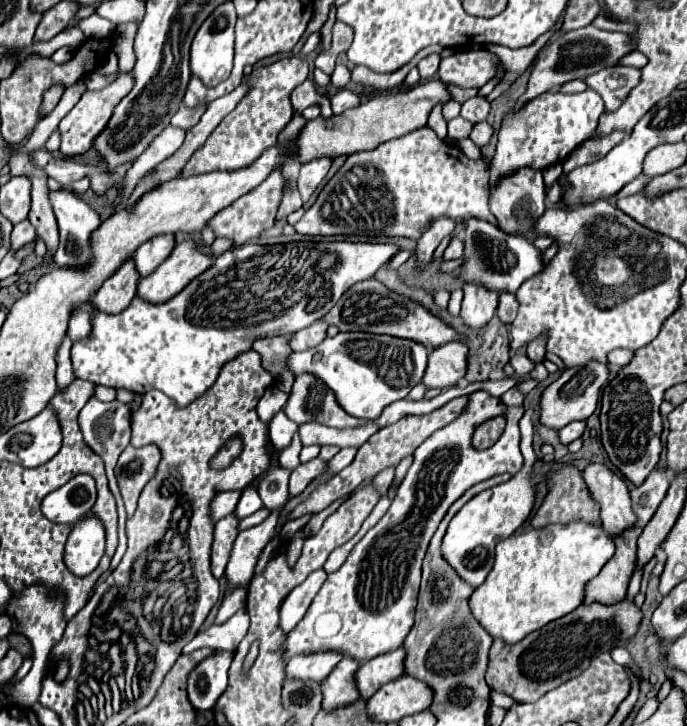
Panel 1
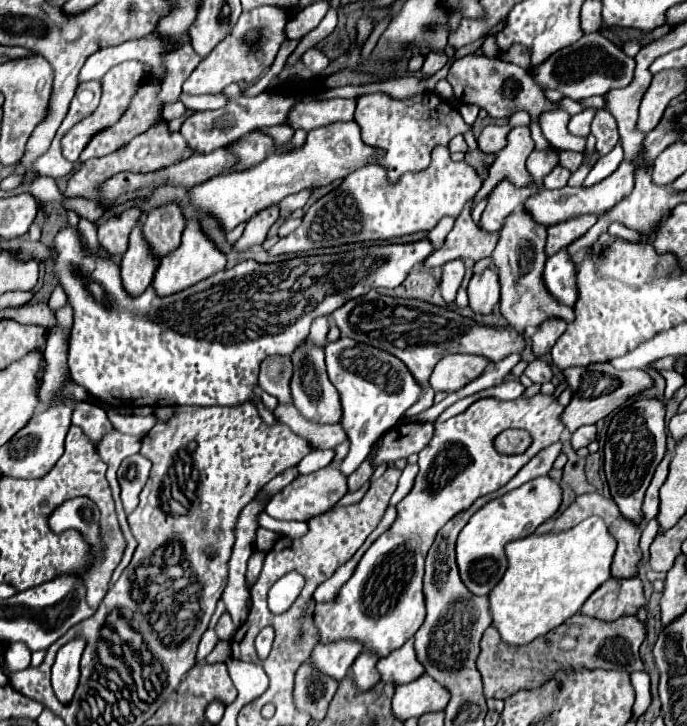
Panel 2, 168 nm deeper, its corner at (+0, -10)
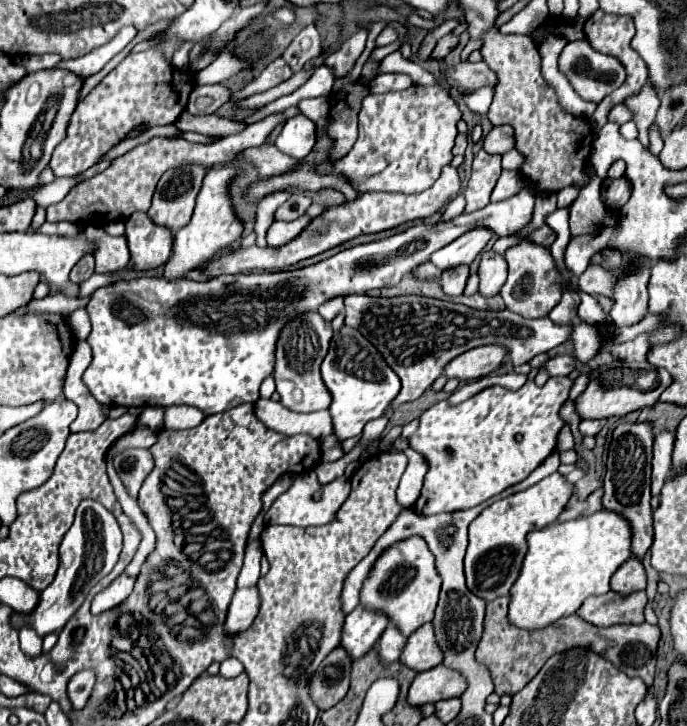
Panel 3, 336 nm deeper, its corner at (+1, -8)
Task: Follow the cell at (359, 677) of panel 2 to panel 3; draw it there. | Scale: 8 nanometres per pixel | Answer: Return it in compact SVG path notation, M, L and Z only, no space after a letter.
M389 624L387 630L383 632L383 636L379 638L379 658L381 658L381 662L391 664L391 662L399 660L405 644L407 644L407 636L403 636L397 626Z

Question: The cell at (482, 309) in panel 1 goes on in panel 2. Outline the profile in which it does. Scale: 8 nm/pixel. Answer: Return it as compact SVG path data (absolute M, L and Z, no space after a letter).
M486 268L482 274L474 274L468 284L468 300L472 312L490 314L500 300L498 274L494 274L490 268Z

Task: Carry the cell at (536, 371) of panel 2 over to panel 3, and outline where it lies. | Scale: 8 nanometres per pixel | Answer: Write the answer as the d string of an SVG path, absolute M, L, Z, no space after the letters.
M557 356L547 360L545 364L549 376L569 376L575 370L575 358L573 356Z

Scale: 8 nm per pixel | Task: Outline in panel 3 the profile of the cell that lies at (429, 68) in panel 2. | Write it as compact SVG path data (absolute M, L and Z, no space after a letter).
M445 34L439 42L437 42L437 46L435 46L435 50L433 50L433 58L445 58L455 46L459 44L459 36L457 34Z

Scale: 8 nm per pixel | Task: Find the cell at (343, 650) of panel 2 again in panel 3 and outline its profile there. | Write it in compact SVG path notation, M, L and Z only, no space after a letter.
M357 606L351 614L347 614L341 646L349 652L353 660L357 660L375 646L387 624L389 618L385 616L385 612Z

